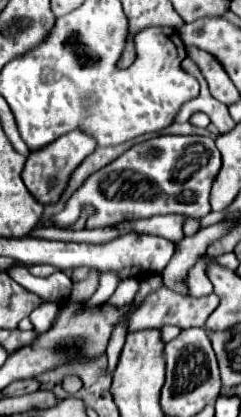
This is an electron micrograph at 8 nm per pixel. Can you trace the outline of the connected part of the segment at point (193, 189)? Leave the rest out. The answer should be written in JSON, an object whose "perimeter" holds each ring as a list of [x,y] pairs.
{"perimeter":[[[154,136],[134,144],[108,166],[90,174],[68,198],[64,210],[56,214],[56,226],[74,224],[84,204],[92,204],[96,214],[88,218],[90,228],[118,224],[120,220],[150,218],[156,214],[186,214],[202,218],[210,212],[208,194],[220,170],[220,152],[208,136]]]}

